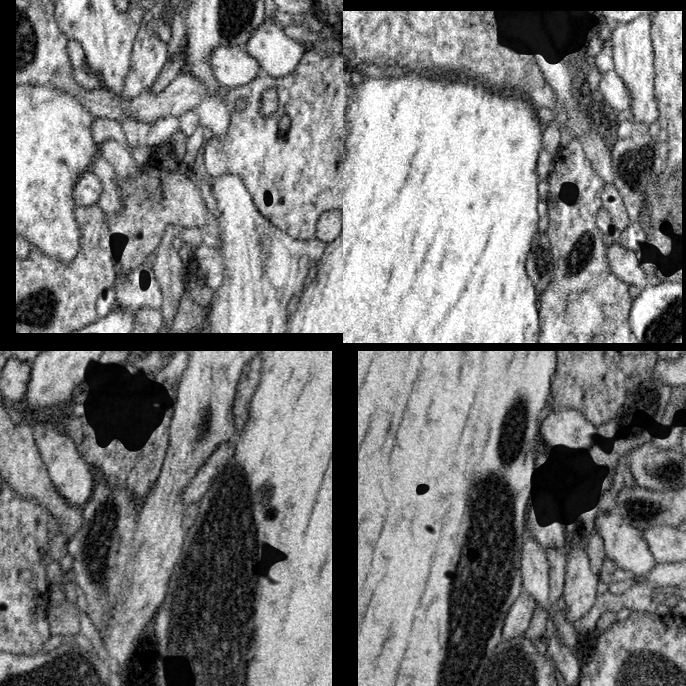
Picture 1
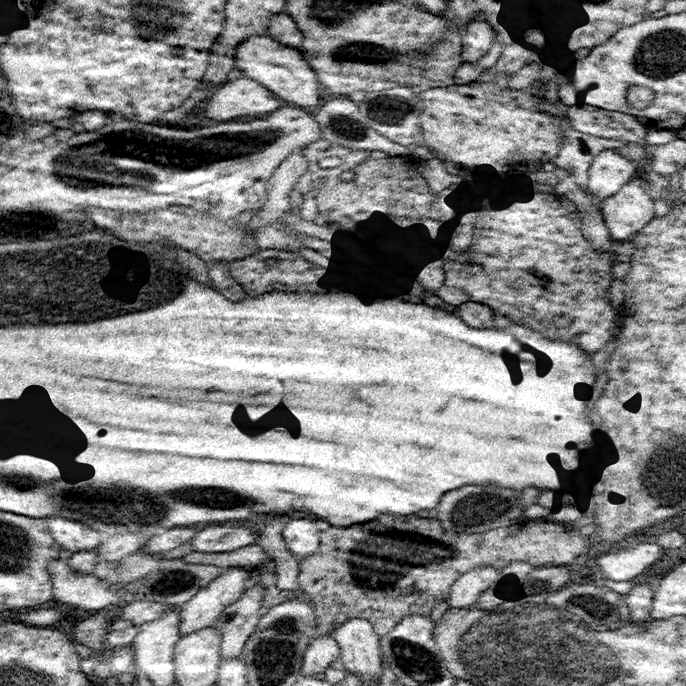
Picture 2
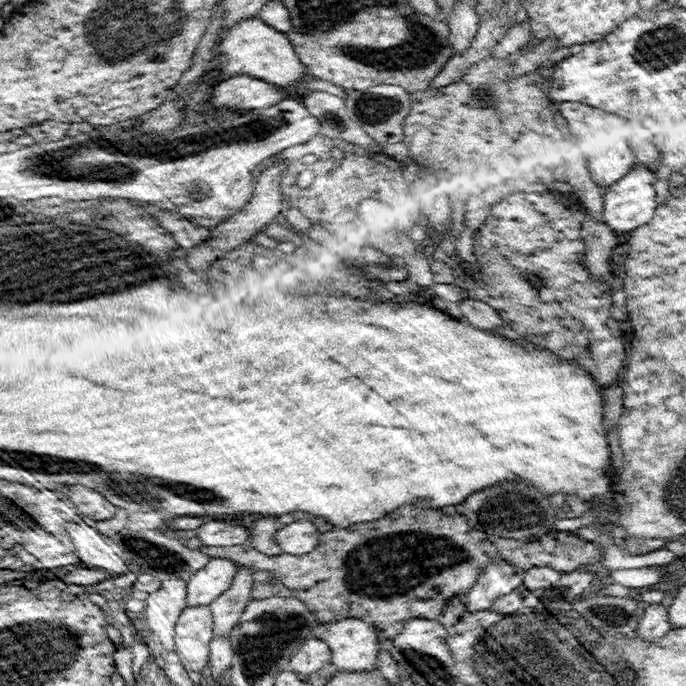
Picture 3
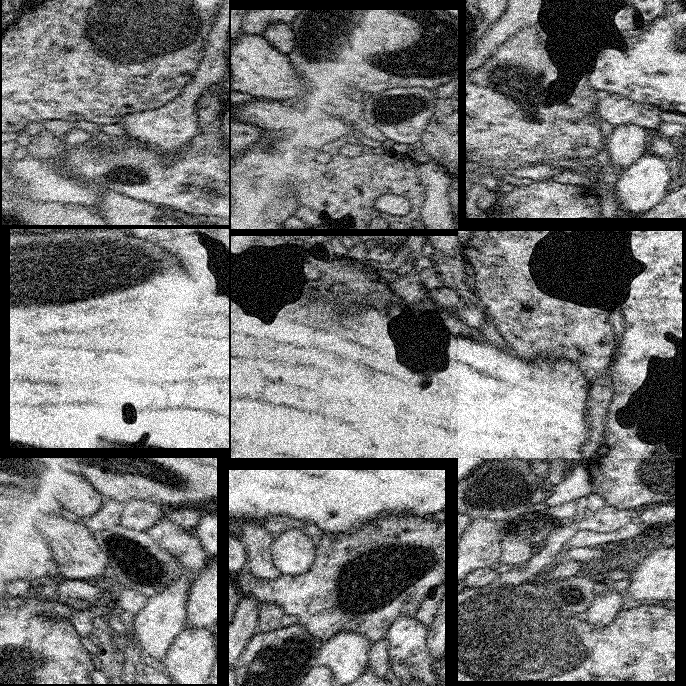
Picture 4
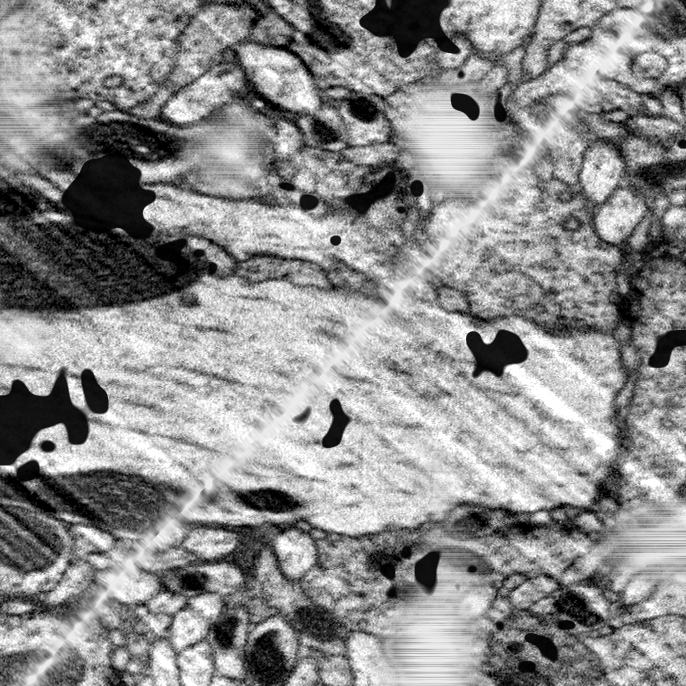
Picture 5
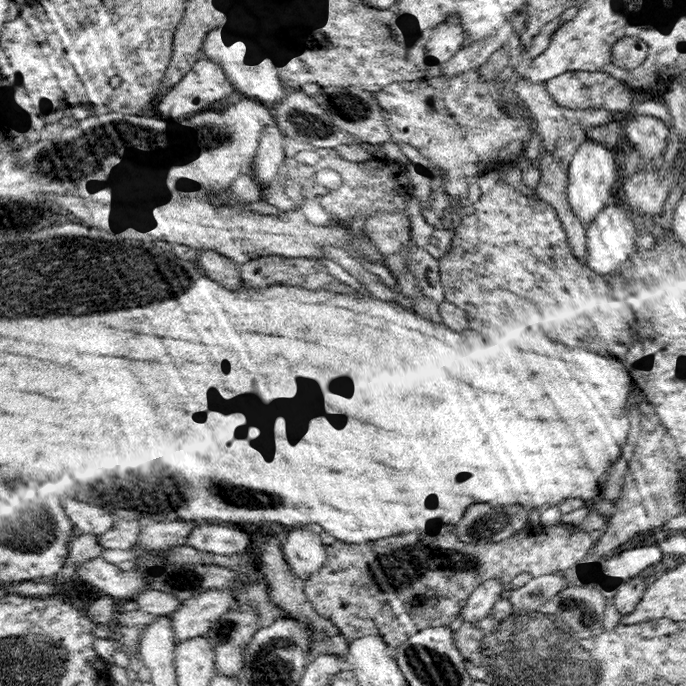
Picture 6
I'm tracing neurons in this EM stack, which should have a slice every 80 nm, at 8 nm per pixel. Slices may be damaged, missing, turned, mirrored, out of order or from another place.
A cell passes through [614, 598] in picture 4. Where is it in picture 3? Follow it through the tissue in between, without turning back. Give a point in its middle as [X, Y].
[653, 627]

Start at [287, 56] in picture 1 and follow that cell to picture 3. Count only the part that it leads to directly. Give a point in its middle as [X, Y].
[630, 204]

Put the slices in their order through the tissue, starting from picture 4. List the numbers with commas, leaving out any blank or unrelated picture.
4, 3, 2, 6, 5, 1

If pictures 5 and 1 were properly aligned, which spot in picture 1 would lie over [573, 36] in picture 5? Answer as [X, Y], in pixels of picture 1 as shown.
[78, 62]

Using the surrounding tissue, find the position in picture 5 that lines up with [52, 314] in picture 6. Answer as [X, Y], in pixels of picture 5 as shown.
[52, 310]

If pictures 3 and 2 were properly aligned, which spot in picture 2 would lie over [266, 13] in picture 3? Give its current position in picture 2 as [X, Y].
[273, 23]

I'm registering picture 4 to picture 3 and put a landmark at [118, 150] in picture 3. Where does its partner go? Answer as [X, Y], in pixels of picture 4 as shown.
[129, 150]

